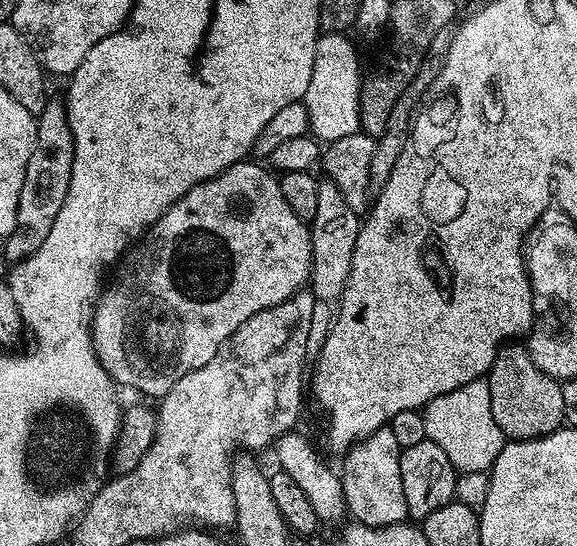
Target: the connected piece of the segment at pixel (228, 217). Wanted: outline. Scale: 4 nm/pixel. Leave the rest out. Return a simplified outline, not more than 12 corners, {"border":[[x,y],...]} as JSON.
{"border":[[251,161],[191,187],[91,310],[154,399],[310,284],[310,226]]}

